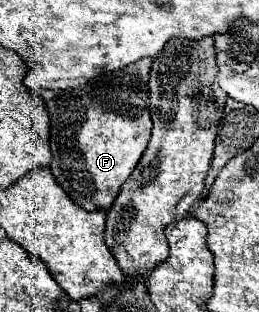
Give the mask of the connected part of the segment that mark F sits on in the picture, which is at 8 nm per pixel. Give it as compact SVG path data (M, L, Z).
M142 58L80 88L64 90L46 102L50 114L50 170L64 192L84 210L108 210L148 146L152 132L148 108L150 66L152 58Z

